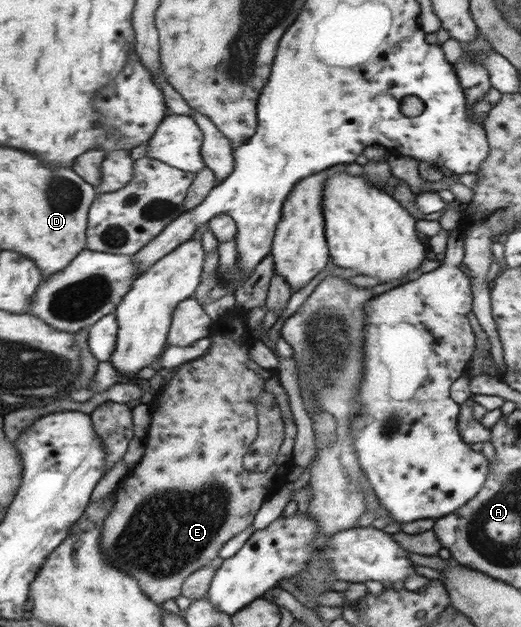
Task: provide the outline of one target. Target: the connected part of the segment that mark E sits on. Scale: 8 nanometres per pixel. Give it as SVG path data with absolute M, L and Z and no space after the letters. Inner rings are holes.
M228 310L214 321L208 336L212 344L206 354L178 367L172 380L161 388L152 405L143 457L130 469L130 476L118 484L113 493L115 502L111 513L103 522L100 548L105 557L118 570L132 575L143 593L159 605L180 595L183 582L192 572L208 565L218 557L218 552L230 538L252 524L254 515L265 500L280 490L292 465L297 426L289 397L274 372L265 370L250 359L248 351L254 338L241 317L240 310ZM266 393L272 394L279 404L284 440L274 464L257 473L243 467L243 456L258 435L257 402Z

